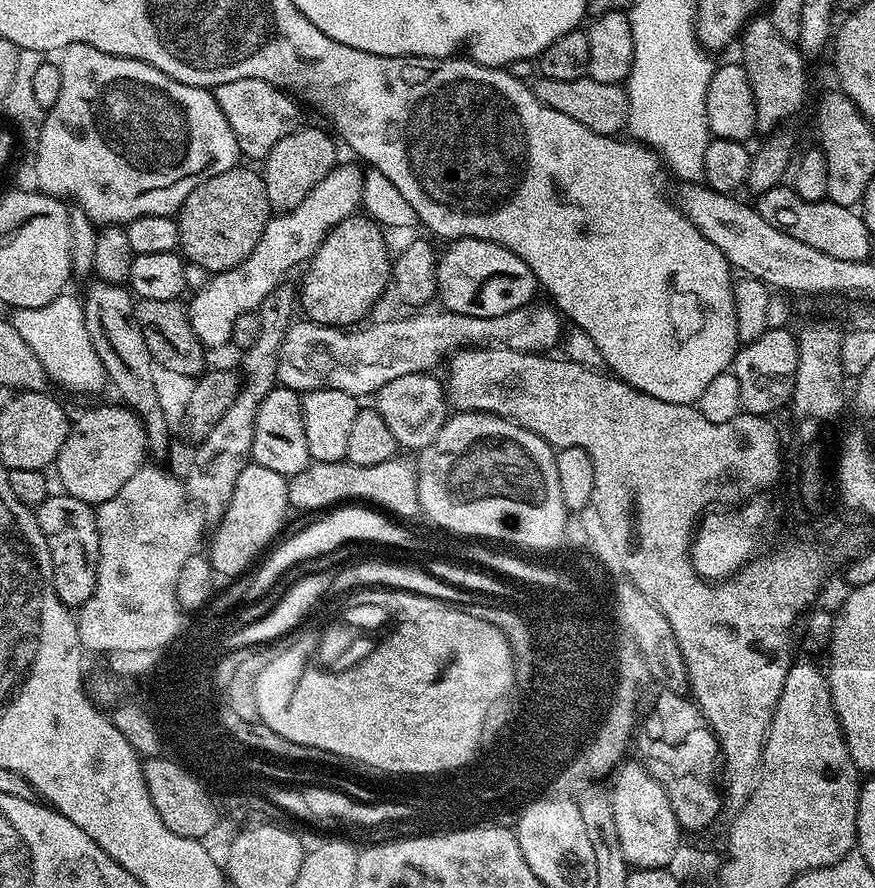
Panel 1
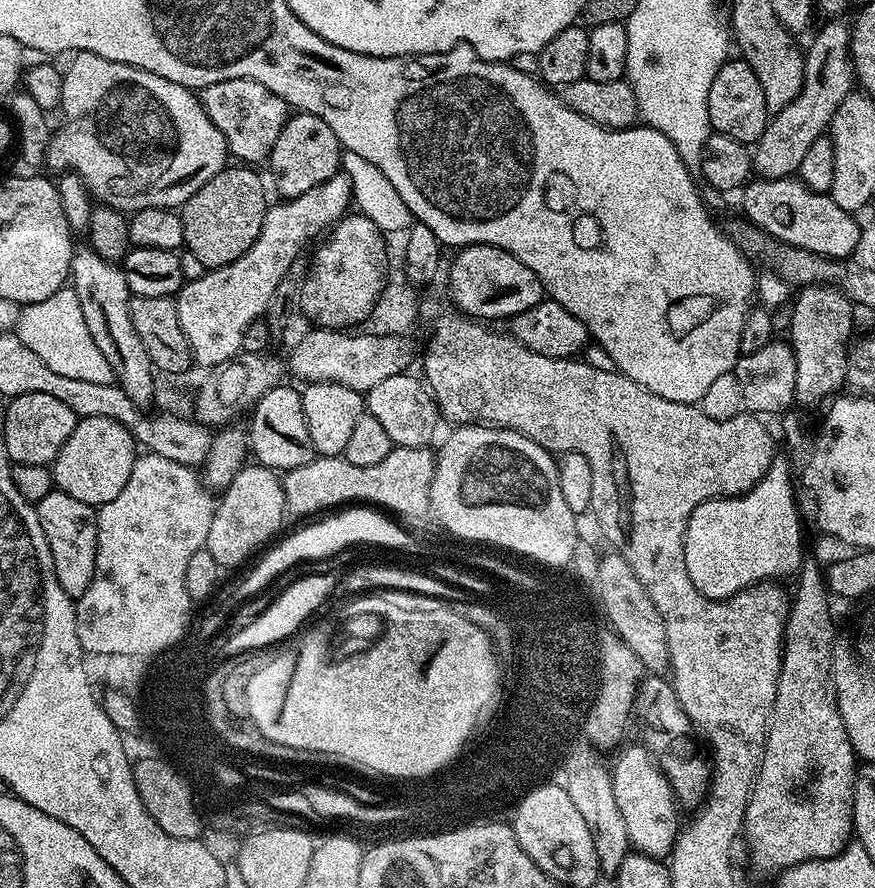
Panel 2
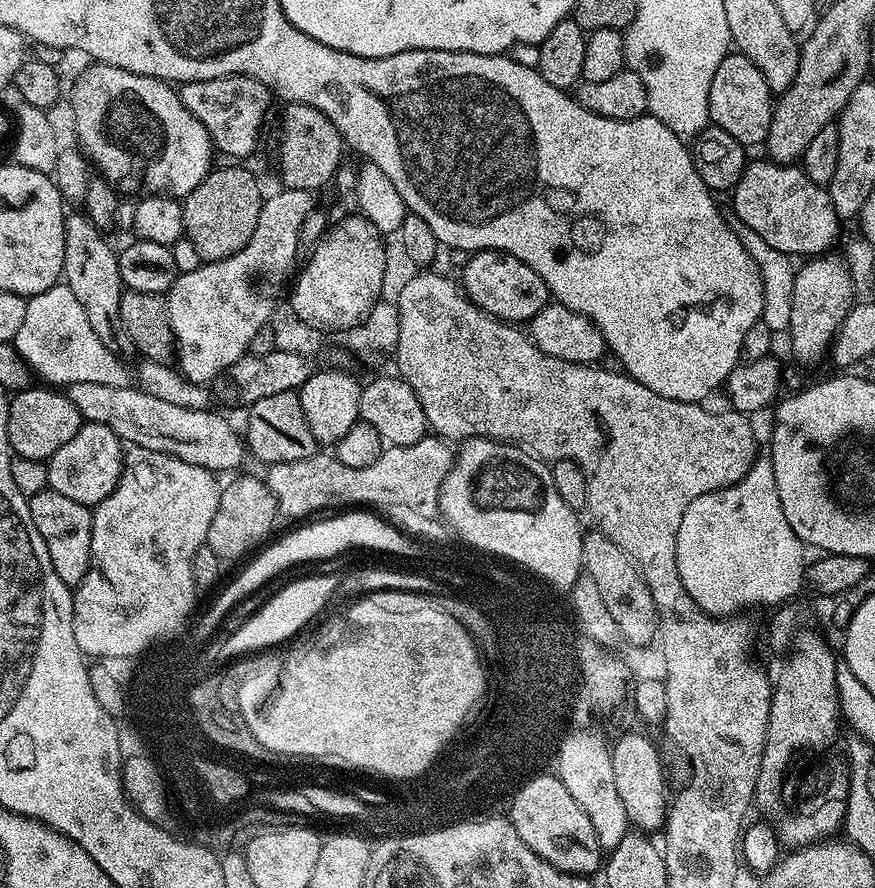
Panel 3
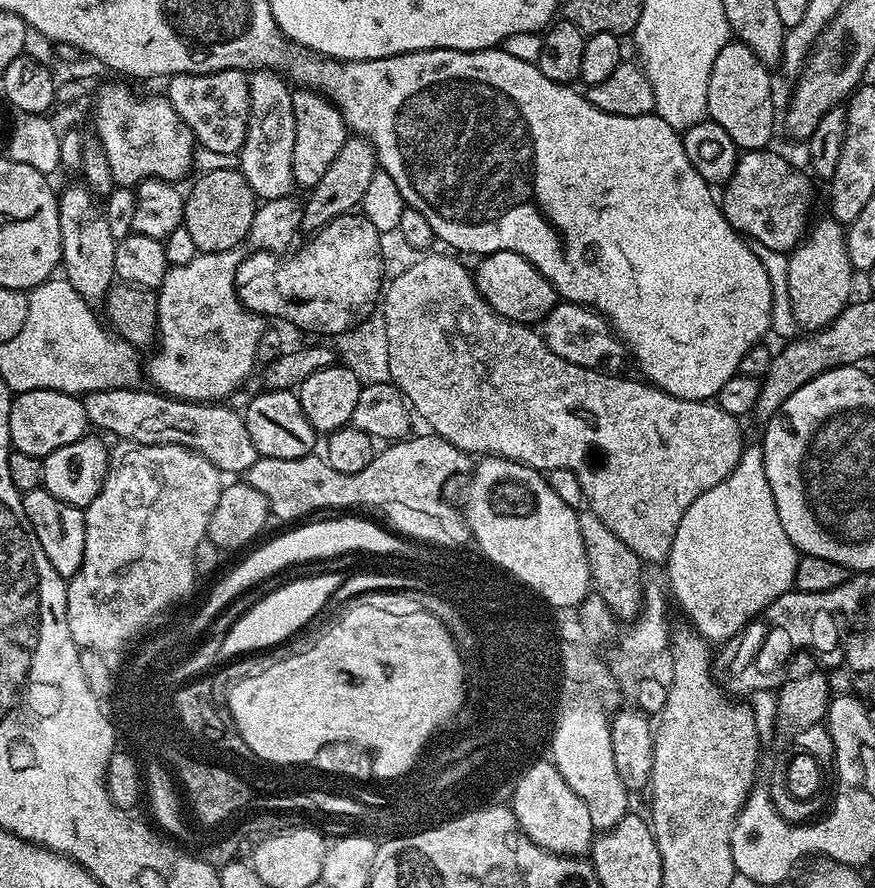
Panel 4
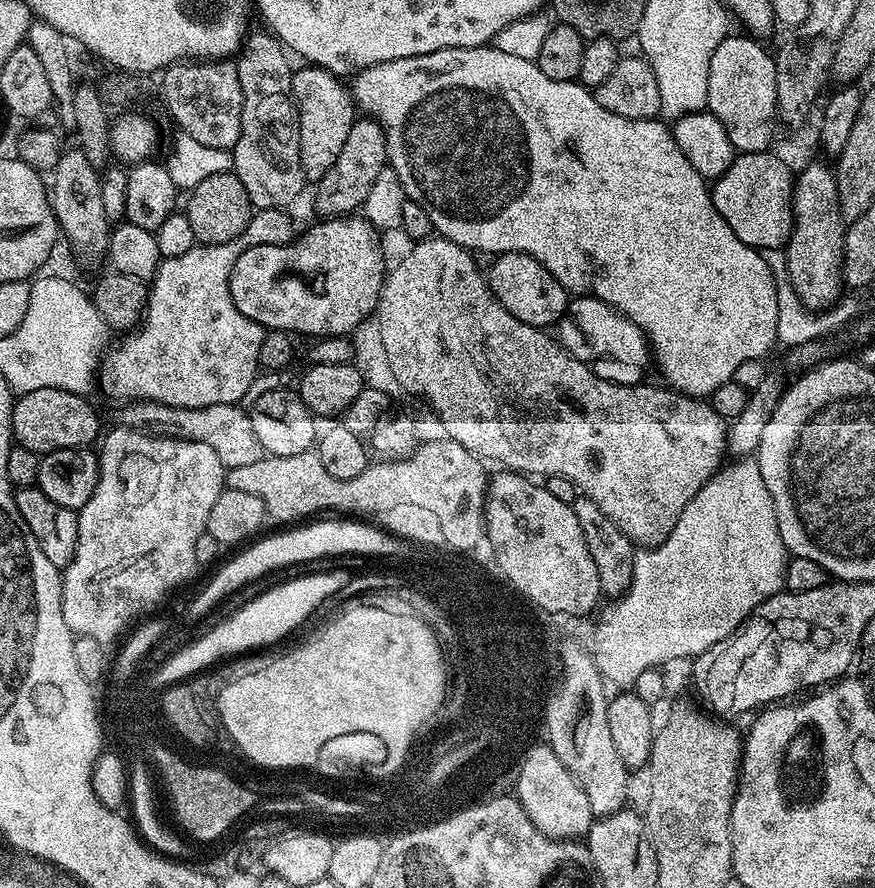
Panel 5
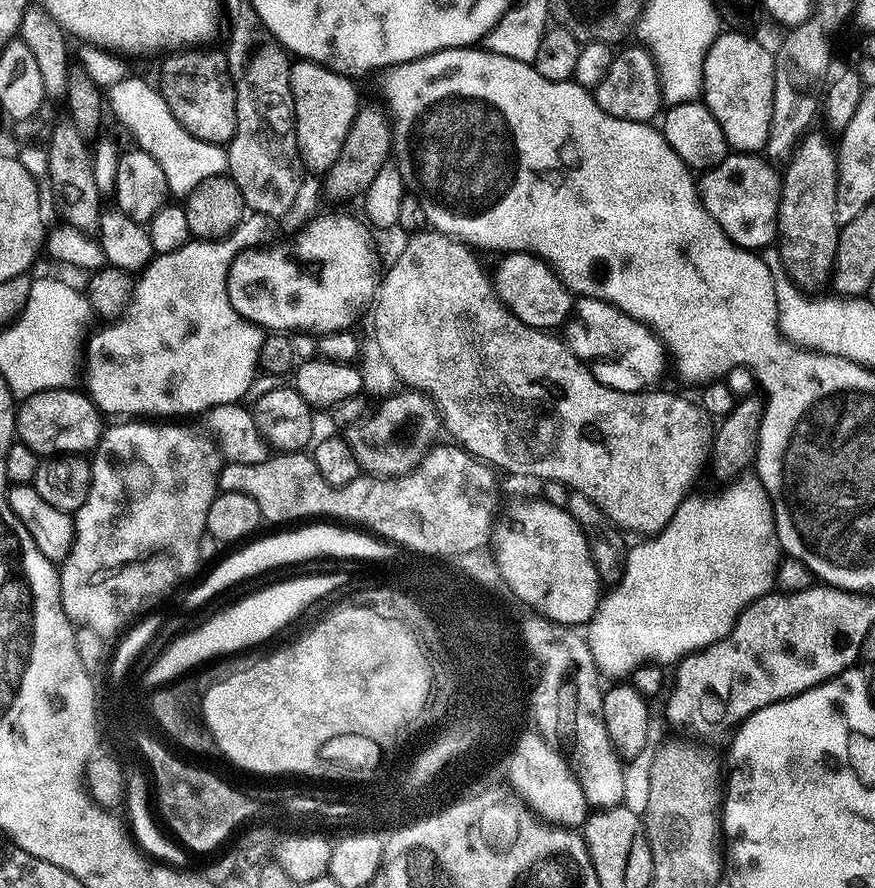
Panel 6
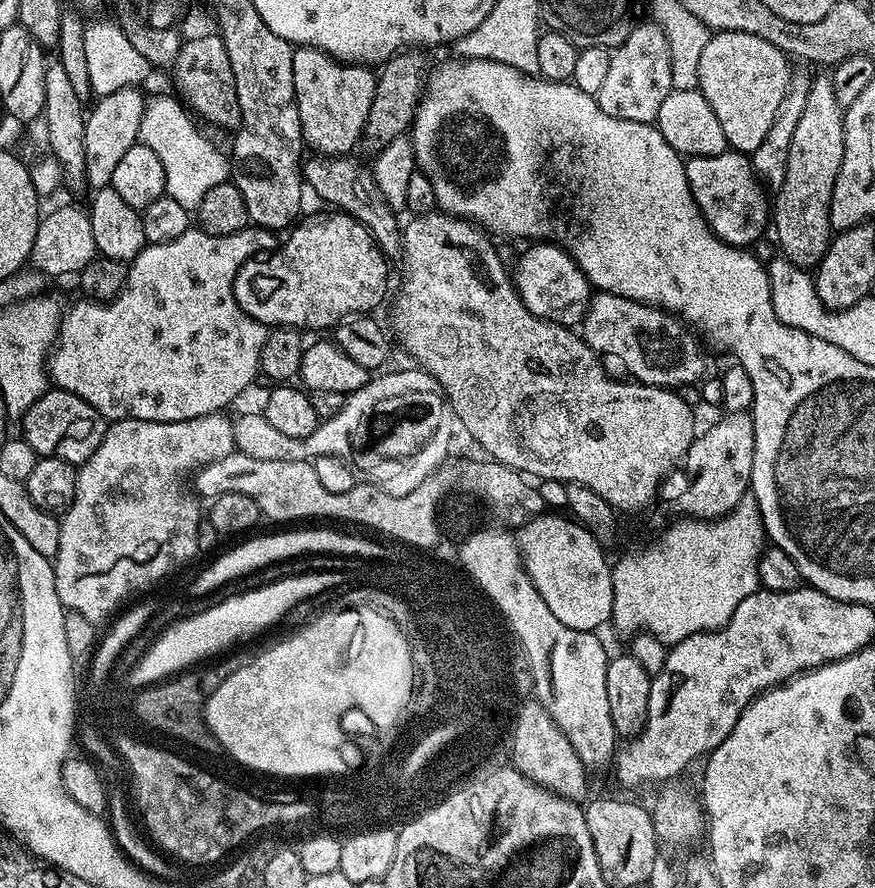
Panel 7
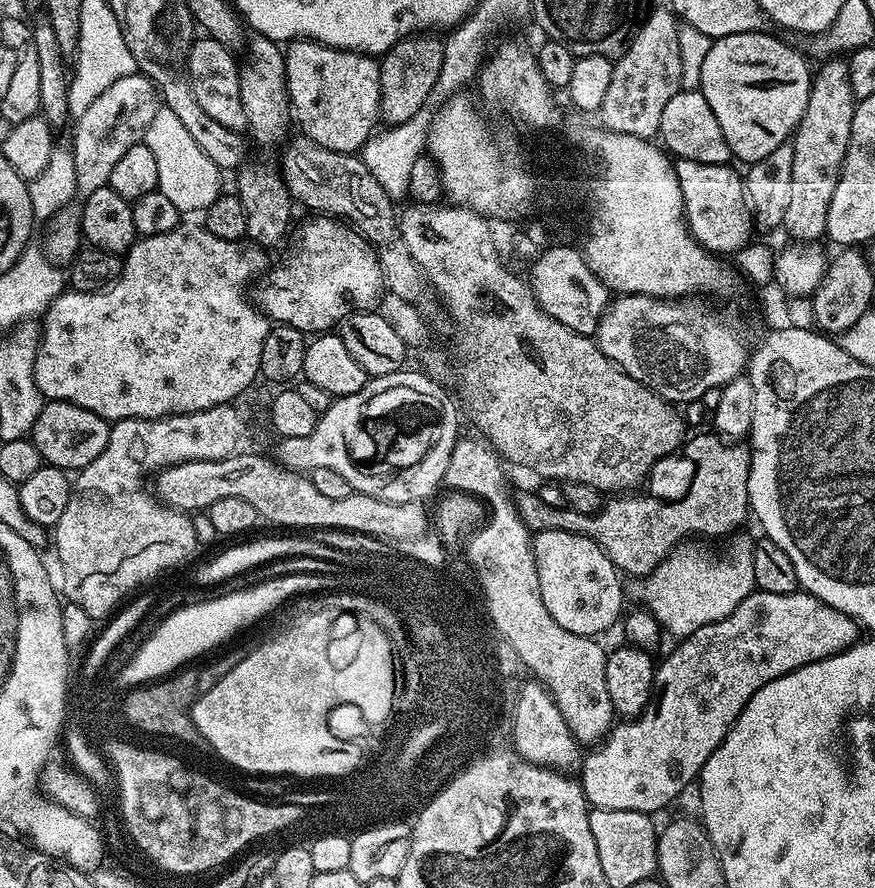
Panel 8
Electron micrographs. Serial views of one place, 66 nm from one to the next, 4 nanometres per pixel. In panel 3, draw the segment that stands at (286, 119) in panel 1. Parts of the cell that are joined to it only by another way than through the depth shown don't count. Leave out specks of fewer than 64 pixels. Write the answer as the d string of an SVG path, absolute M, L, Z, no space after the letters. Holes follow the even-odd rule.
M227 76L206 78L206 82L190 82L179 85L182 106L206 126L212 139L212 147L221 157L232 155L236 161L243 161L260 144L260 131L268 116L270 90L262 82L249 76Z

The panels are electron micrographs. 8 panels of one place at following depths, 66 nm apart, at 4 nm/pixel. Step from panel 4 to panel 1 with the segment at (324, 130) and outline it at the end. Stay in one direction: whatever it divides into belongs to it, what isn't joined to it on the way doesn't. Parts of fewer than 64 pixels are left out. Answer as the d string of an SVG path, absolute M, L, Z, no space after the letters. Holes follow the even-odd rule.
M301 126L295 132L286 134L286 138L282 138L282 142L270 150L262 162L262 175L269 205L277 213L289 212L298 206L298 202L302 202L302 198L306 198L306 194L310 194L310 190L314 190L314 186L318 186L318 182L322 182L322 178L326 178L326 174L330 174L330 170L336 167L337 141L329 136L320 128Z

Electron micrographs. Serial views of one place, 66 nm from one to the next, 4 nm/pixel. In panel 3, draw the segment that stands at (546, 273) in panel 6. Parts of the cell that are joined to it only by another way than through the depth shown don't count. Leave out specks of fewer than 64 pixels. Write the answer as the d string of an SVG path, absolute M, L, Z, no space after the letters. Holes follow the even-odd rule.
M489 250L487 252L473 252L464 264L464 292L484 312L497 316L505 322L527 322L538 314L550 302L548 287L526 262L514 258L505 252Z

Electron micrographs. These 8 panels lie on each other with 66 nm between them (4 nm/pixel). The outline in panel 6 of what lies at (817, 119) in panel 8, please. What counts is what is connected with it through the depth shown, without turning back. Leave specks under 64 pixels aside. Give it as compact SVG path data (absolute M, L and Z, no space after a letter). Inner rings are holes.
M812 130L796 145L791 160L782 172L780 209L776 219L781 260L796 285L829 283L834 254L842 225L836 217L836 187L838 186L837 149L823 136Z

